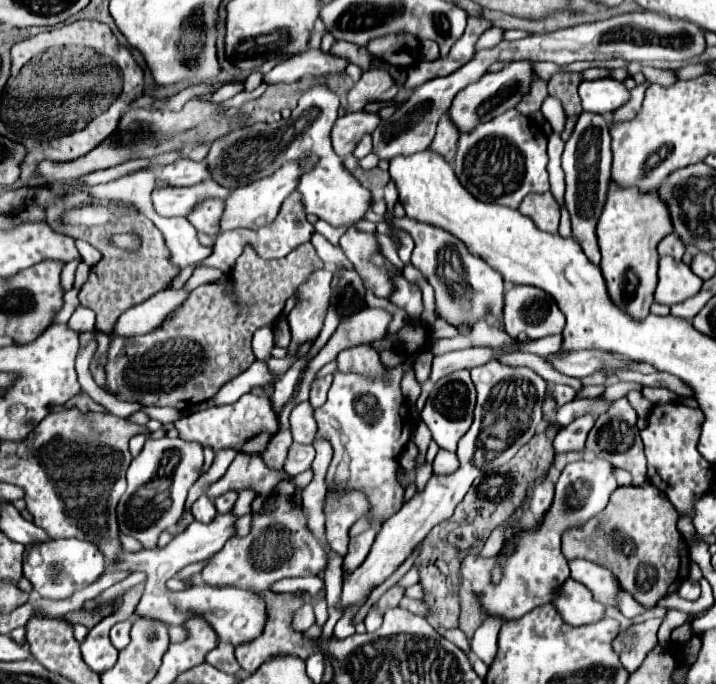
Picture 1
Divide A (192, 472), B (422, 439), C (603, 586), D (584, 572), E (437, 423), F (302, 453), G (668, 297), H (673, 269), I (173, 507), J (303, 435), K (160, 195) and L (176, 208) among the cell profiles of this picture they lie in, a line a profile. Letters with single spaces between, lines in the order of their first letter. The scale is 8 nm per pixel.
A I
B
C D
E
F
G H
J
K L

